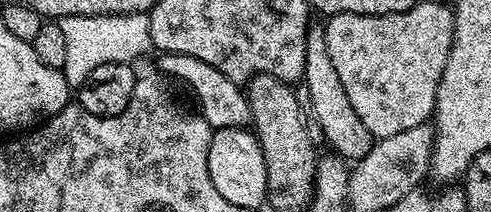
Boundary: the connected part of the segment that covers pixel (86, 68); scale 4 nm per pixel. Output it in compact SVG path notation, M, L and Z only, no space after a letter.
M62 17L59 24L63 31L63 39L67 39L65 52L65 68L63 70L70 87L80 87L83 79L95 71L95 67L103 67L103 63L133 63L136 57L141 57L145 52L150 52L153 40L149 34L149 25L125 25L120 19L107 17Z

